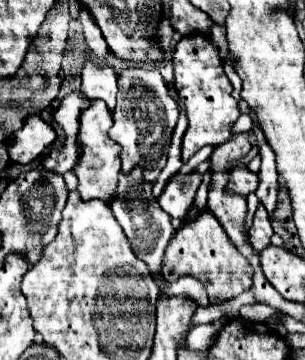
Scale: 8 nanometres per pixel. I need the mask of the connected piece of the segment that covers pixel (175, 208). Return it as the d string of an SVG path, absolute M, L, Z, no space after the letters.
M209 158L199 164L194 173L188 173L188 175L178 173L168 181L168 185L166 185L164 193L160 195L158 203L172 219L186 217L188 209L194 203L194 197L196 197L196 191L198 191L200 183L202 183L203 175L210 168L210 161Z

